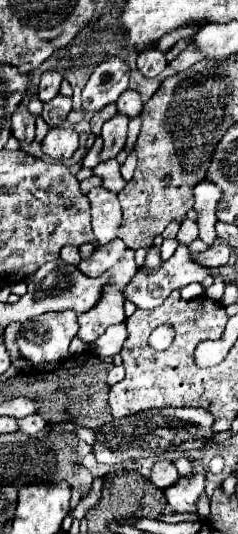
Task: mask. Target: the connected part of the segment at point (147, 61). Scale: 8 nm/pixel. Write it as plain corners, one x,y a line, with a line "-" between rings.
148,48
148,50
144,50
144,52
138,54
138,70
144,76
154,78
164,68
166,68
166,58
164,58
164,54
158,48

